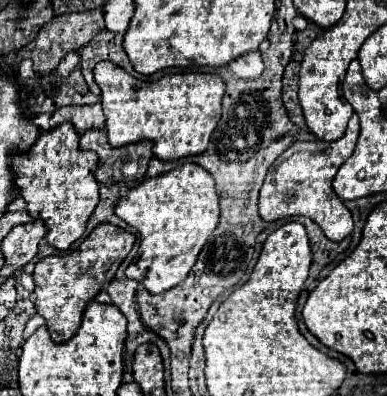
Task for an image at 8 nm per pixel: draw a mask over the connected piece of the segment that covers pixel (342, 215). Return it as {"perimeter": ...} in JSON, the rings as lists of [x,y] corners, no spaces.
{"perimeter":[[[354,114],[348,122],[346,134],[336,142],[324,142],[324,140],[312,140],[312,142],[294,142],[268,170],[266,180],[260,188],[258,198],[258,210],[262,220],[274,222],[288,216],[308,216],[312,218],[326,238],[340,242],[346,236],[350,236],[354,228],[354,220],[350,210],[344,206],[344,202],[336,196],[332,190],[332,180],[338,172],[338,168],[350,158],[350,154],[356,148],[356,140],[360,134],[358,114]]]}

